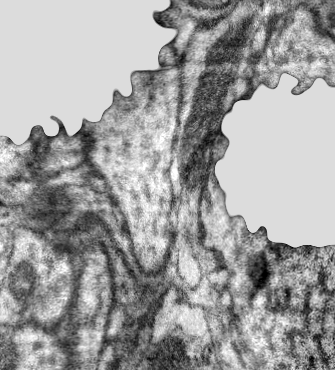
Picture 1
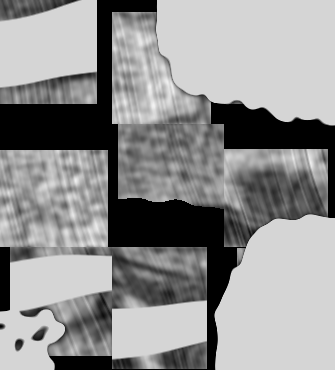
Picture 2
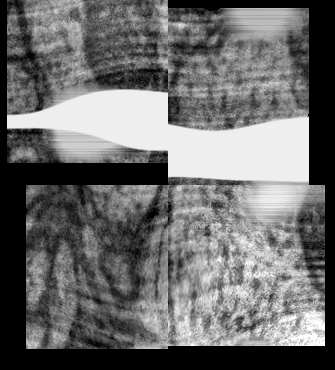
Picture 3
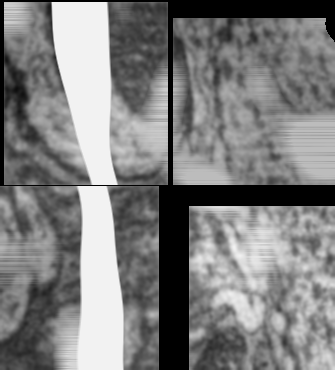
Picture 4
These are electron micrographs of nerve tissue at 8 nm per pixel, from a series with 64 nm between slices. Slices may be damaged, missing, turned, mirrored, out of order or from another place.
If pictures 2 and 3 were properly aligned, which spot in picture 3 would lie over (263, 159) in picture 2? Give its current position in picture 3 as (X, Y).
(87, 75)

